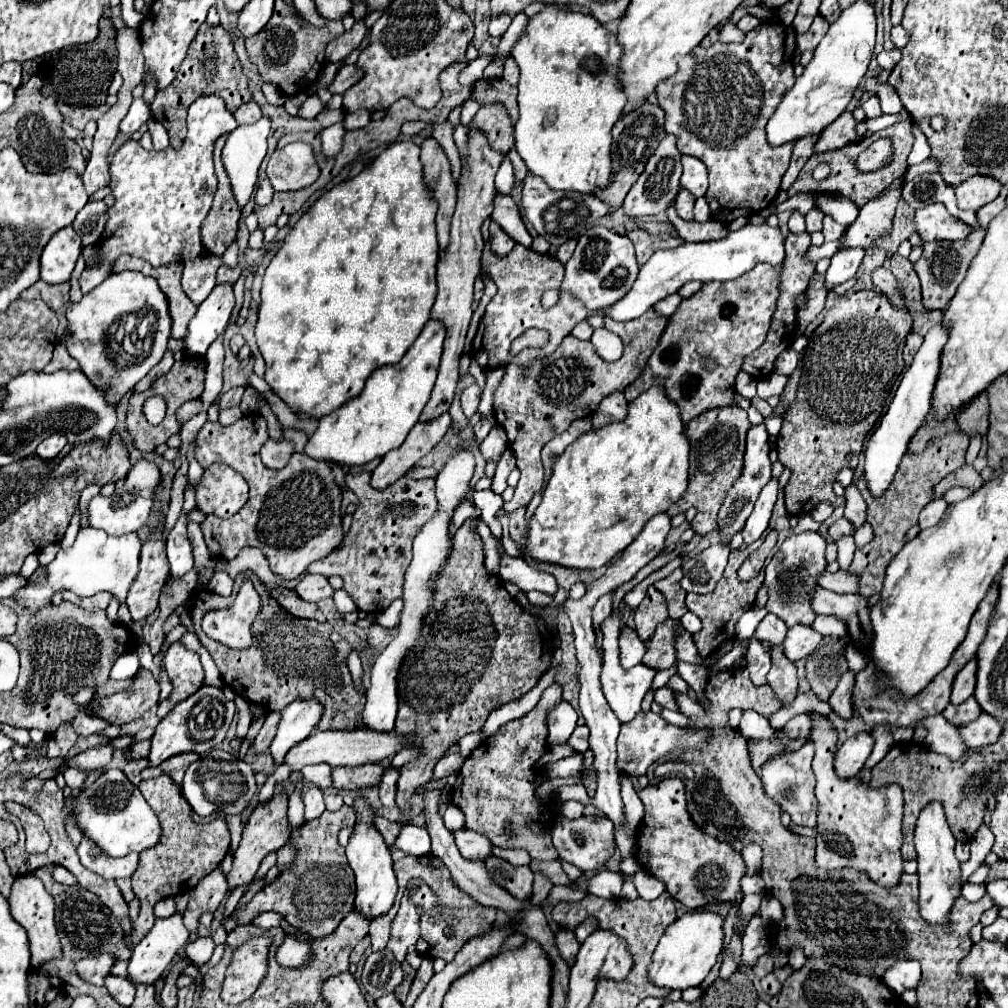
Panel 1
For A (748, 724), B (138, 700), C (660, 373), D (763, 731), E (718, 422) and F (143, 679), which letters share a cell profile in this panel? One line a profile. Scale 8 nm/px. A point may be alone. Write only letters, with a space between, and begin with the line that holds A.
A D
B F
C
E

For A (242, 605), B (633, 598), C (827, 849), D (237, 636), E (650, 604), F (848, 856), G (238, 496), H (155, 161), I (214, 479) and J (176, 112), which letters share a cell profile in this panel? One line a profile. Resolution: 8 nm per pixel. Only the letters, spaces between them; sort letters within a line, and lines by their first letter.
A D
B
C F
E
G I
H
J

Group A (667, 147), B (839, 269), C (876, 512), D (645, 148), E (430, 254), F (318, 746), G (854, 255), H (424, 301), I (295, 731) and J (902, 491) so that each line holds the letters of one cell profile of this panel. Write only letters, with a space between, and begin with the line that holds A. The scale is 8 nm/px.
A
B G
C J
D
E H
F
I

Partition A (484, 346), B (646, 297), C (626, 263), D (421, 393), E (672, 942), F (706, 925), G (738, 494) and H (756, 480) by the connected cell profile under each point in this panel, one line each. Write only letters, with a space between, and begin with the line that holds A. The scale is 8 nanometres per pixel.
A
B
C
D
E F
G H

